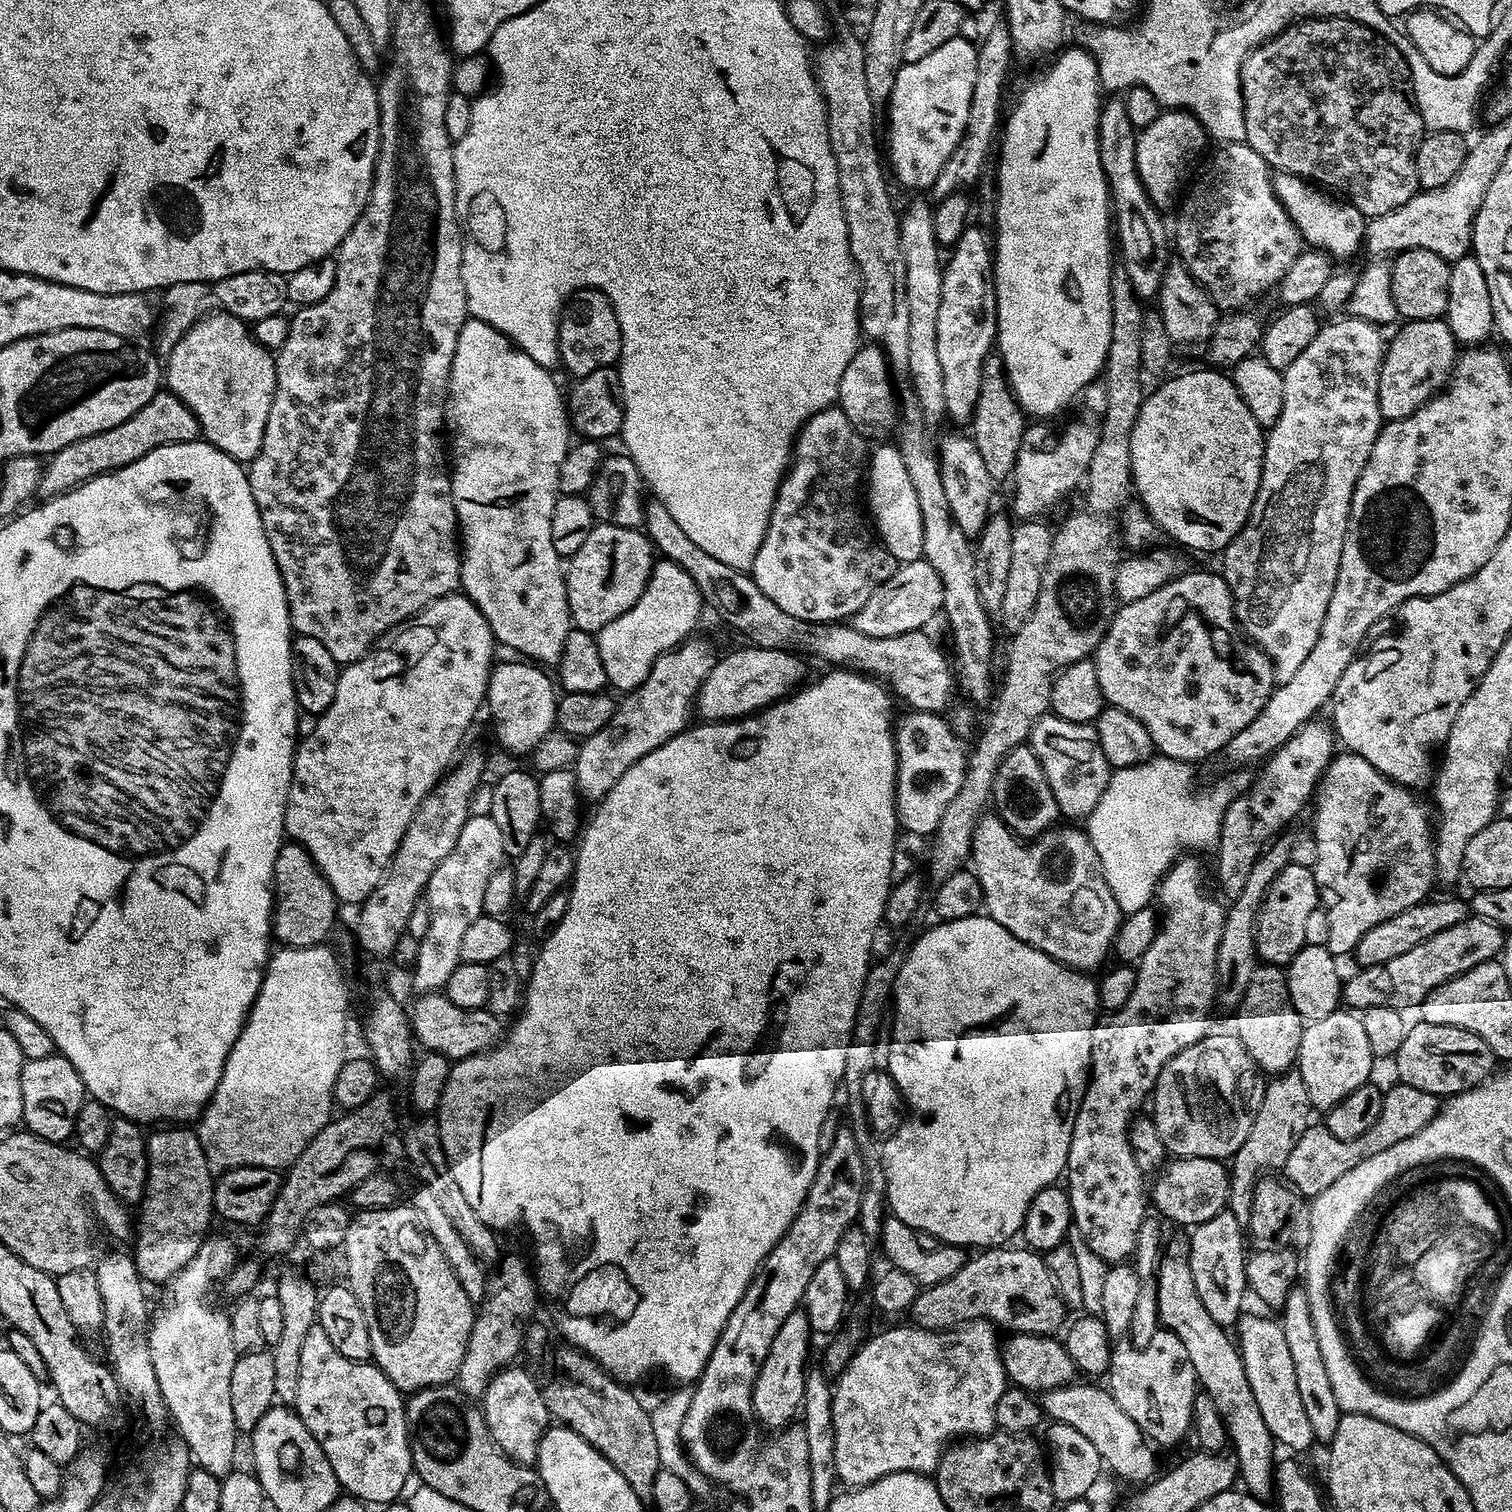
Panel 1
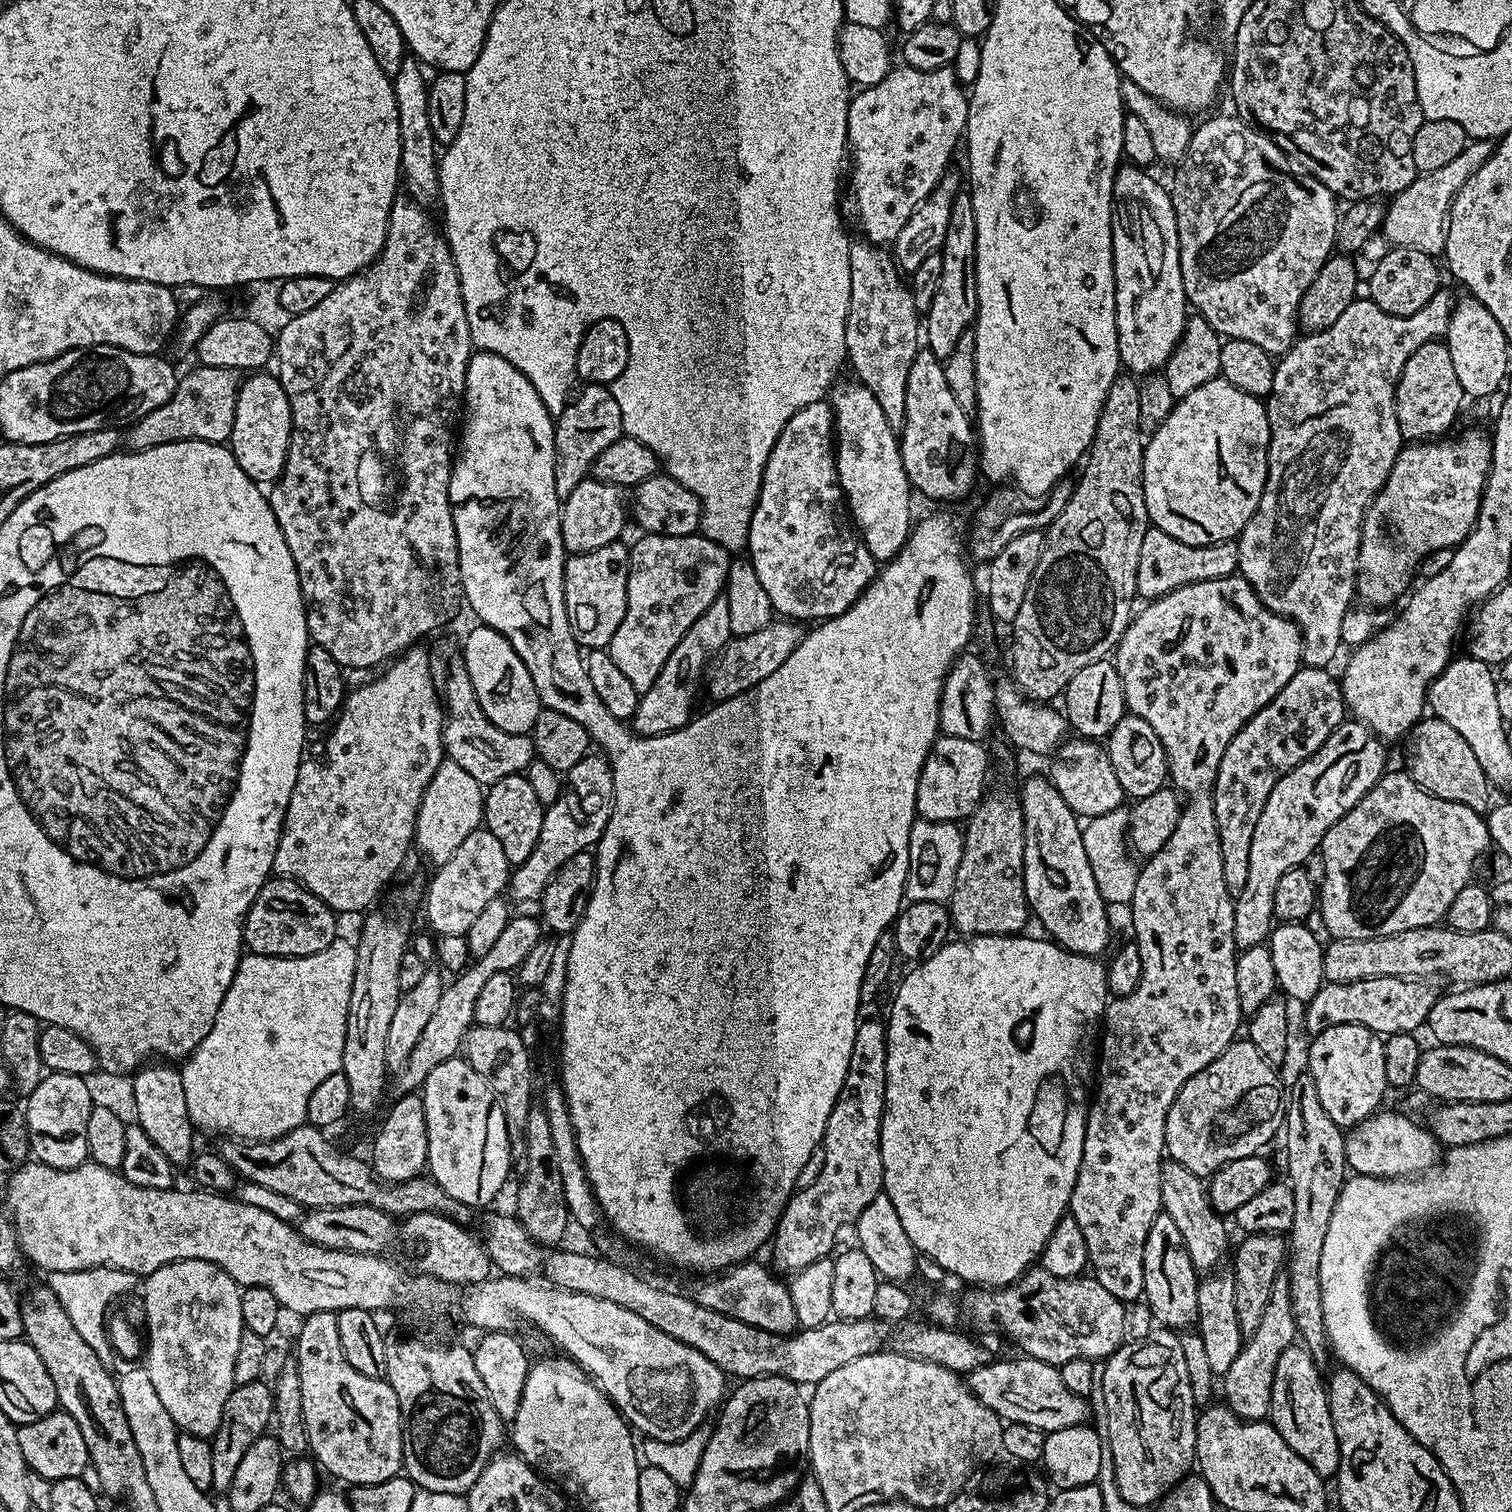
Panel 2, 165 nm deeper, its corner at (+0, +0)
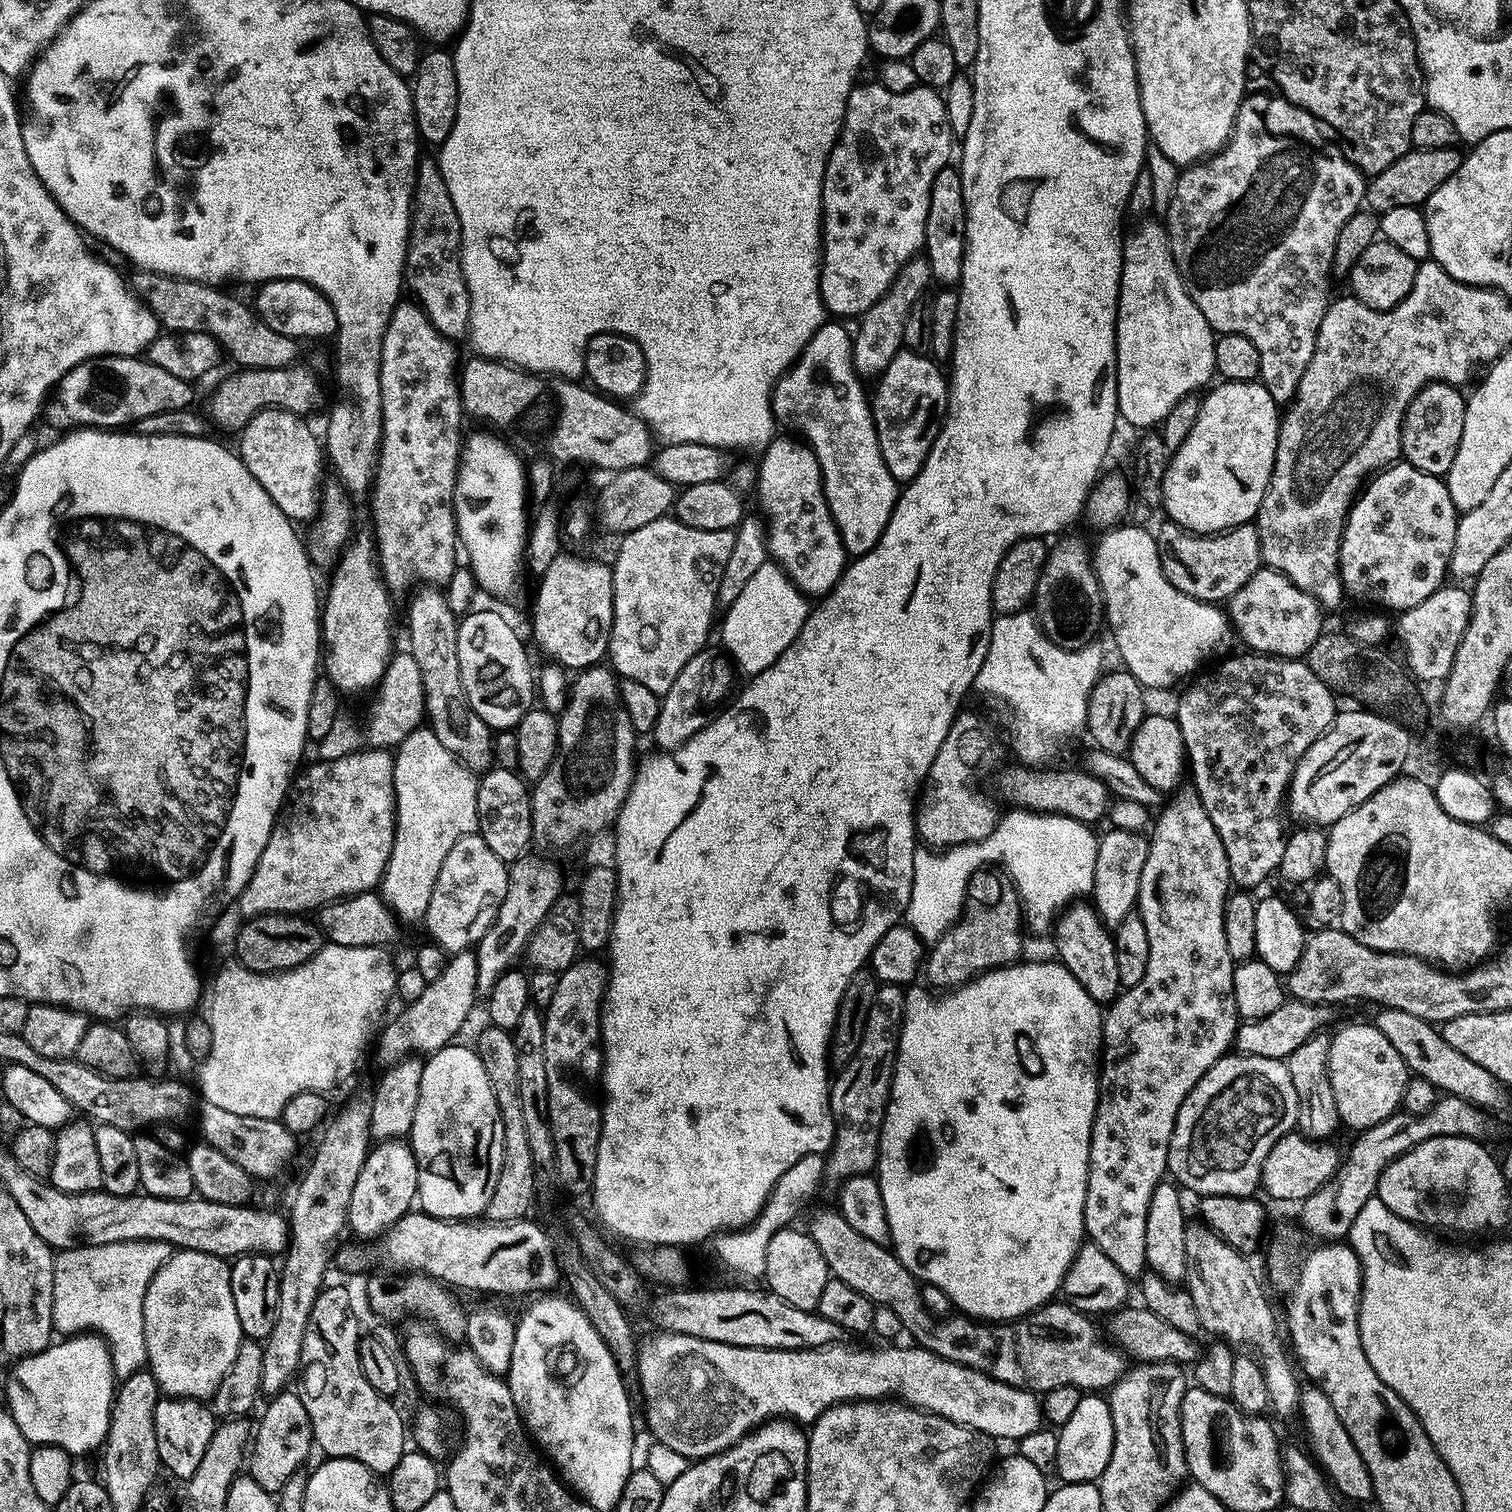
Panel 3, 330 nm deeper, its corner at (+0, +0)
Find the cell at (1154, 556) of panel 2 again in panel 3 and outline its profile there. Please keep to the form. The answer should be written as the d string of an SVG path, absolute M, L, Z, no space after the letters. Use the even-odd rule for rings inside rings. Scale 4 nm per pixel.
M1164 522L1160 529L1155 529L1154 535L1166 578L1170 578L1170 582L1182 590L1182 594L1195 600L1227 602L1262 567L1260 539L1255 523L1240 524L1226 532L1201 534Z

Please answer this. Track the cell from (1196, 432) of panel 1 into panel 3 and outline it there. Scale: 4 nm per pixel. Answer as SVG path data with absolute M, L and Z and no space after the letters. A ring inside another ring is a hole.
M1224 380L1218 384L1207 393L1208 397L1205 395L1201 399L1198 422L1194 422L1194 430L1186 434L1186 442L1171 453L1166 478L1162 482L1162 512L1168 515L1165 517L1171 523L1182 526L1188 532L1215 534L1240 524L1253 523L1274 470L1282 419L1281 409L1274 398L1270 398L1264 385L1256 380Z

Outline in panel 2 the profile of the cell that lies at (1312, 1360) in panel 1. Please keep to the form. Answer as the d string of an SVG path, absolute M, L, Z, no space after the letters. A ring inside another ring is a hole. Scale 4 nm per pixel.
M1305 1073L1300 1076L1298 1081L1288 1088L1288 1094L1290 1102L1288 1101L1285 1109L1282 1134L1286 1138L1287 1179L1294 1194L1294 1219L1288 1233L1289 1254L1286 1261L1288 1291L1294 1306L1294 1322L1299 1343L1308 1349L1317 1367L1324 1370L1327 1369L1328 1356L1330 1360L1330 1345L1322 1314L1320 1263L1330 1215L1348 1176L1345 1133L1323 1109L1311 1075Z

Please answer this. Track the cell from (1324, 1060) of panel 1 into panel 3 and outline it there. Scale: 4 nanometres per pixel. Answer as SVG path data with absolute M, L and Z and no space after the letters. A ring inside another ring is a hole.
M1375 1023L1348 1024L1331 1033L1329 1076L1344 1128L1363 1130L1382 1122L1401 1107L1410 1069L1394 1046L1379 1032Z

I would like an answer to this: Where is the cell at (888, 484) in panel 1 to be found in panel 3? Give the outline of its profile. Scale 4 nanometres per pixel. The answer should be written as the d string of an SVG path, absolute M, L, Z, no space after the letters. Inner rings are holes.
M825 322L810 338L810 342L796 359L796 363L780 377L772 391L772 413L781 425L789 424L797 428L813 454L818 458L818 466L824 483L824 497L830 506L830 514L840 531L840 537L849 557L866 554L879 542L890 514L896 505L898 482L886 470L882 462L882 450L878 446L878 434L872 417L872 405L869 393L864 393L861 377L856 375L852 361L852 341L850 332L840 322Z

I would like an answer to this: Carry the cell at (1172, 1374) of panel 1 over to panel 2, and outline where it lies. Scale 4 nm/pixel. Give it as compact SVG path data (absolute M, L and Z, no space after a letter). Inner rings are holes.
M1163 1326L1157 1329L1156 1336L1157 1334L1158 1342L1143 1340L1122 1344L1119 1350L1115 1351L1114 1354L1105 1360L1100 1370L1100 1395L1102 1394L1102 1400L1106 1410L1106 1422L1108 1424L1106 1442L1111 1453L1114 1454L1115 1480L1118 1482L1122 1496L1126 1498L1128 1502L1133 1502L1135 1505L1142 1505L1145 1508L1159 1503L1161 1497L1163 1497L1165 1493L1171 1491L1172 1488L1181 1483L1191 1471L1191 1469L1189 1469L1190 1466L1193 1467L1195 1465L1196 1458L1196 1418L1198 1415L1198 1407L1192 1396L1192 1388L1190 1386L1184 1353L1179 1342L1180 1337L1173 1329L1167 1329Z

